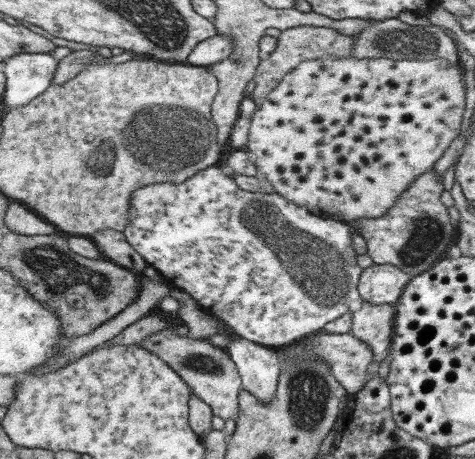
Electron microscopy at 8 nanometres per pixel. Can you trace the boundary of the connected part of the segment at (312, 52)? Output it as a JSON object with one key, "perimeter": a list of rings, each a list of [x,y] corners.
{"perimeter":[[[305,26],[282,28],[280,35],[276,39],[274,50],[269,52],[265,59],[259,60],[257,64],[255,74],[253,75],[254,92],[252,91],[250,96],[252,102],[256,102],[256,104],[262,103],[266,98],[266,94],[276,87],[278,82],[302,61],[326,56],[349,56],[352,43],[350,36],[338,34],[338,32],[331,28]]]}

